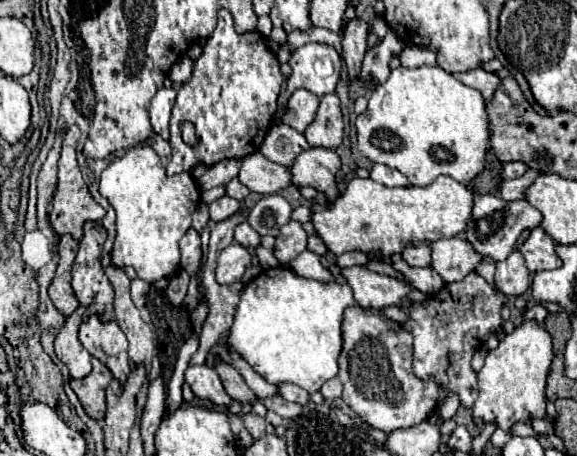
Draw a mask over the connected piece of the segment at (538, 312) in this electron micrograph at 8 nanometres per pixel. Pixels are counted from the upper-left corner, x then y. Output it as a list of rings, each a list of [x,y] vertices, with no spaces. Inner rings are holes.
[[[536,303],[534,307],[530,307],[528,311],[526,311],[526,319],[534,319],[534,321],[538,321],[538,323],[544,323],[544,319],[546,319],[546,315],[548,315],[548,311],[546,311],[546,307],[542,305],[542,303]]]

